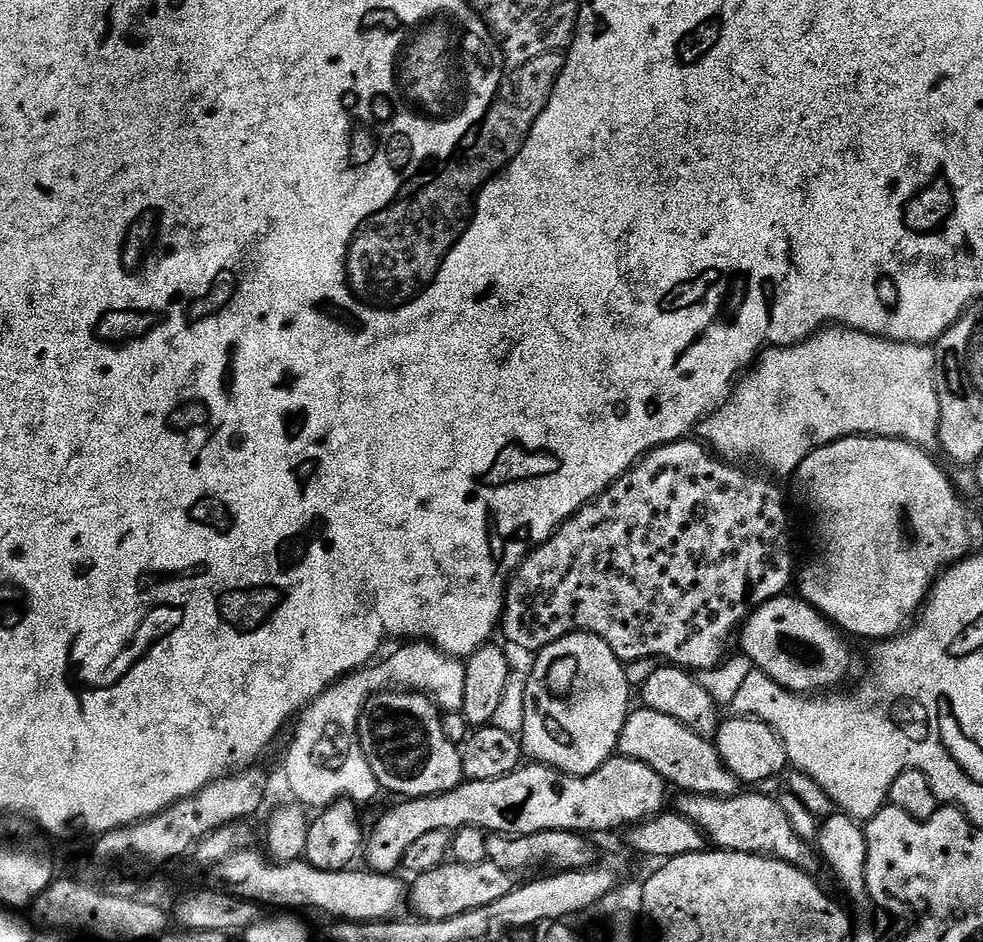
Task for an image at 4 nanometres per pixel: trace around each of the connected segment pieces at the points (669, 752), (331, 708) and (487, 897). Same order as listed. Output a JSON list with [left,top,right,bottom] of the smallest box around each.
[[619,706,741,796],[284,642,466,810],[410,859,514,920]]

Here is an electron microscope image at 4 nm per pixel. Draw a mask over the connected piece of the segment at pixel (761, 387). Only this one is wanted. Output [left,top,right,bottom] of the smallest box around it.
[698,326,940,477]

